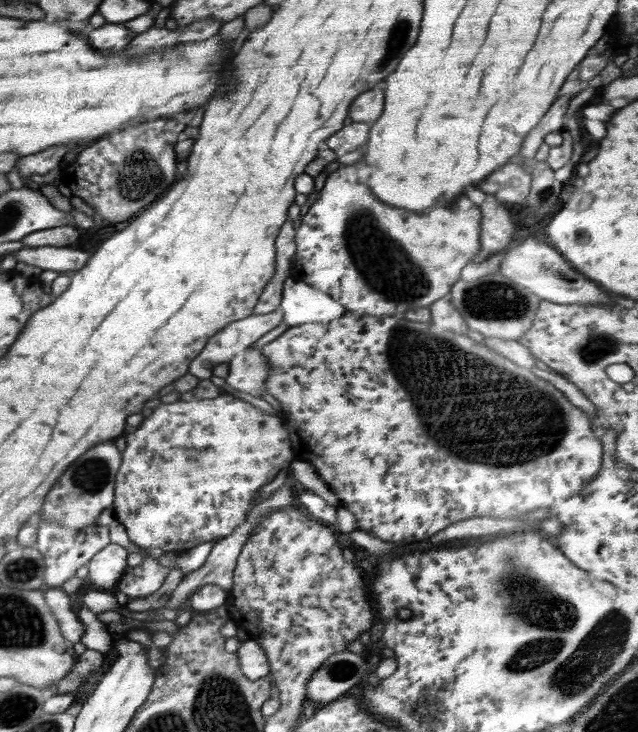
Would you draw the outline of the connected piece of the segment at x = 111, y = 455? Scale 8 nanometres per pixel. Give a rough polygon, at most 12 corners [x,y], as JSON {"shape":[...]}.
{"shape":[[120,450],[82,454],[40,519],[77,529],[113,504]]}

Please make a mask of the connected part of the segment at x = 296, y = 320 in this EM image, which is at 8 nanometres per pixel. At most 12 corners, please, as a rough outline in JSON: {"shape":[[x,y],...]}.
{"shape":[[294,275],[279,309],[288,327],[324,324],[347,312]]}

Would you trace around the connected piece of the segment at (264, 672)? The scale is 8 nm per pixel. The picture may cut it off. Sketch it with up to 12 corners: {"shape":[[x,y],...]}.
{"shape":[[243,636],[235,653],[248,680],[268,676],[268,657],[255,640]]}

